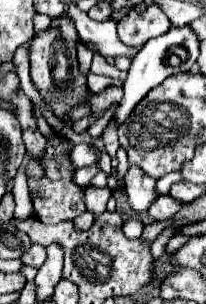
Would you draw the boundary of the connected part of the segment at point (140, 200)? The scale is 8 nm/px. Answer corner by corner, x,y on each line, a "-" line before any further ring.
129,166
125,178
125,192
129,196
129,204
135,212
147,212
149,204
155,198
155,178
143,174
139,166

